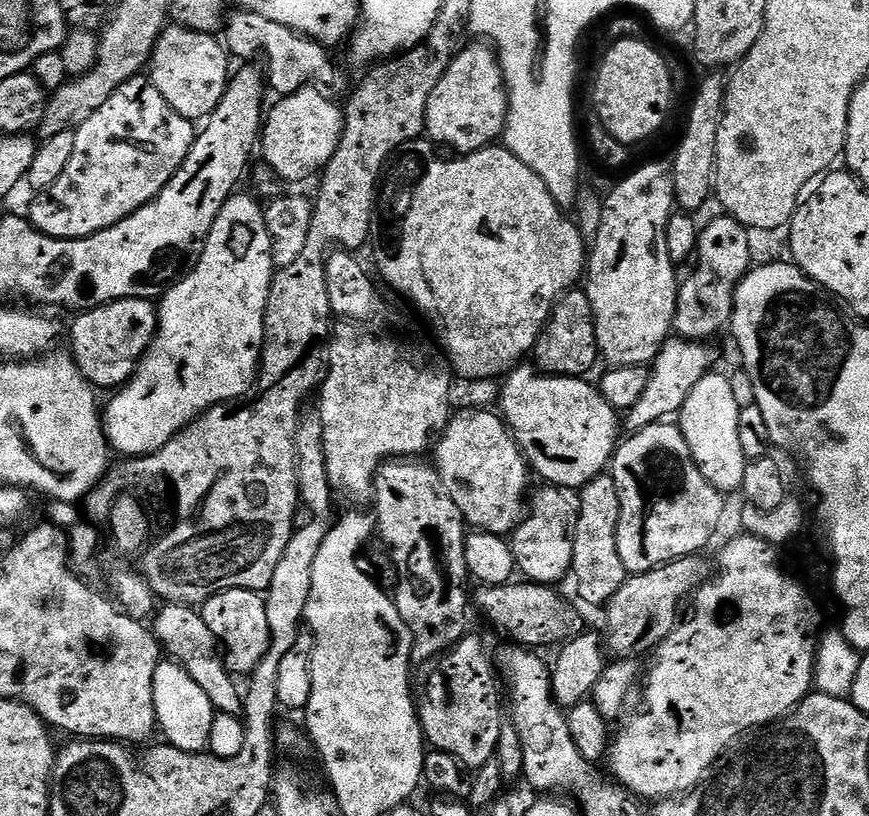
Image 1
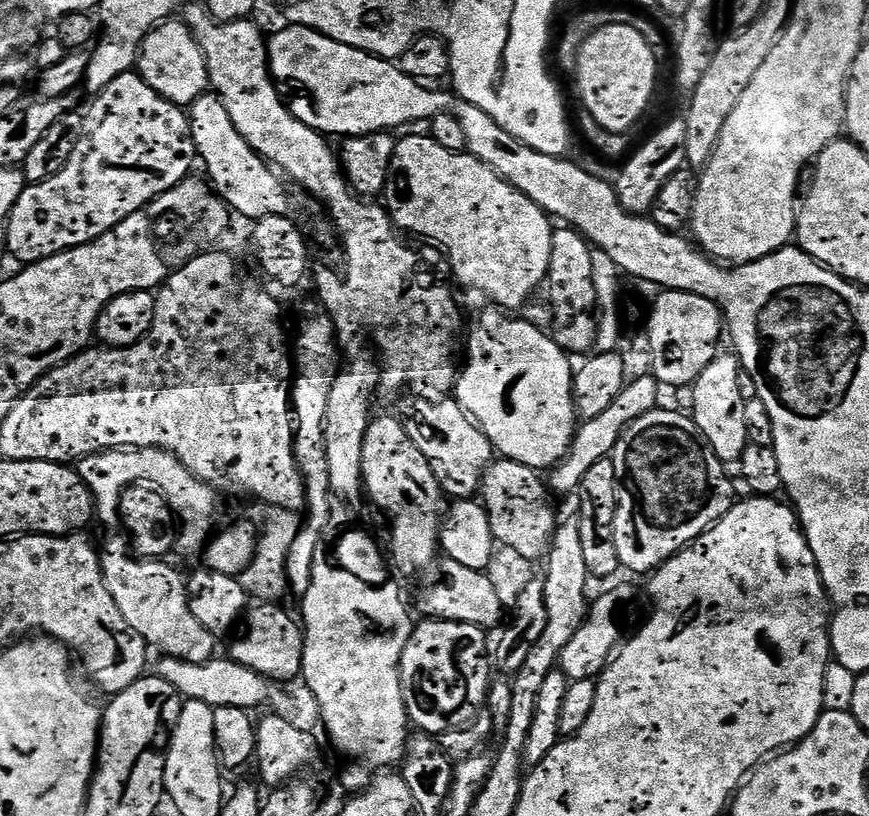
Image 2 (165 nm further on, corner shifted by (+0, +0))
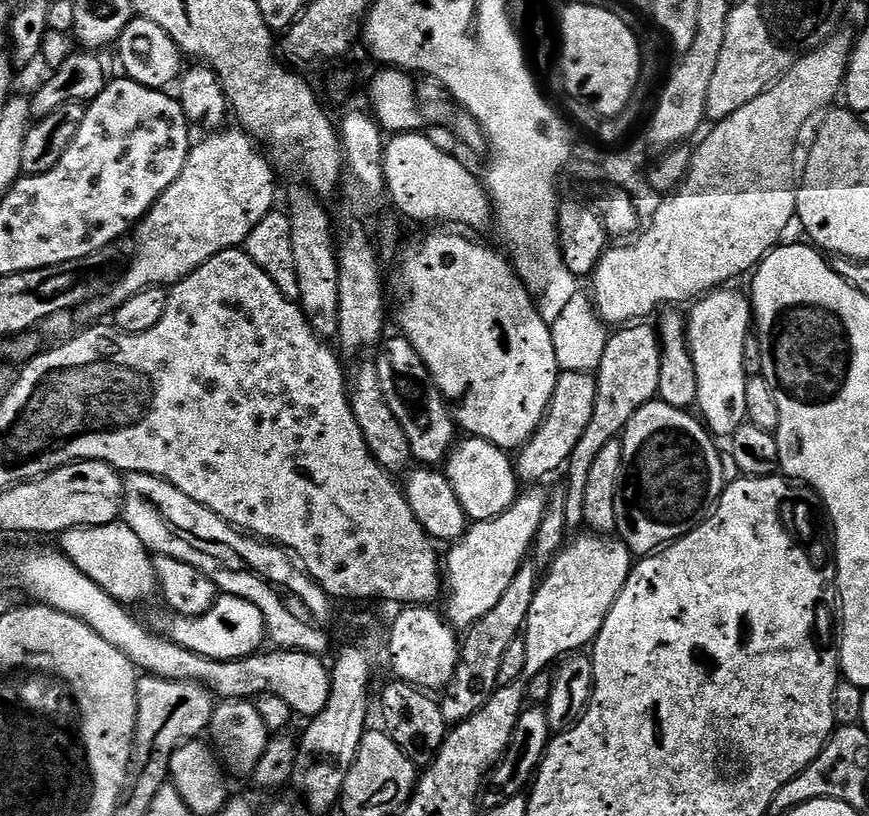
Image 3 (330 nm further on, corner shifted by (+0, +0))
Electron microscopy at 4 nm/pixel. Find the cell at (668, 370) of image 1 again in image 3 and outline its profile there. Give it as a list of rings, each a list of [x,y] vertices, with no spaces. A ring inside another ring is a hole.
[[[530,486],[526,493],[524,491],[517,497],[510,510],[504,511],[496,519],[473,521],[467,531],[463,533],[449,548],[447,558],[444,558],[444,582],[450,594],[446,602],[447,621],[458,630],[467,630],[477,621],[481,620],[497,604],[506,589],[510,586],[511,579],[518,572],[524,561],[531,553],[534,539],[541,525],[547,504],[545,489],[540,486]]]

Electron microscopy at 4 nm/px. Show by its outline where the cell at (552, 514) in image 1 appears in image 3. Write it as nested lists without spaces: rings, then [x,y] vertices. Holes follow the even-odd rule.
[[[478,436],[461,439],[448,453],[446,475],[450,486],[454,486],[454,494],[458,494],[458,502],[462,502],[462,510],[472,522],[498,518],[504,511],[510,510],[518,497],[518,477],[513,457],[505,449]]]

